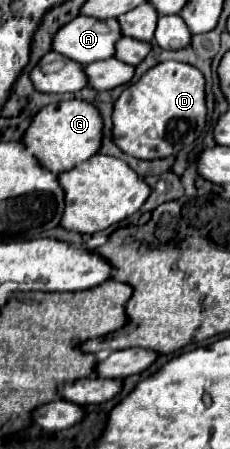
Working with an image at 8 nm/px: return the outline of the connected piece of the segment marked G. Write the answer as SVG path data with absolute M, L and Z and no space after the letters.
M65 100L59 104L45 106L33 118L23 142L33 150L33 154L41 160L45 168L61 174L99 154L103 144L103 128L105 122L95 104L85 100Z

